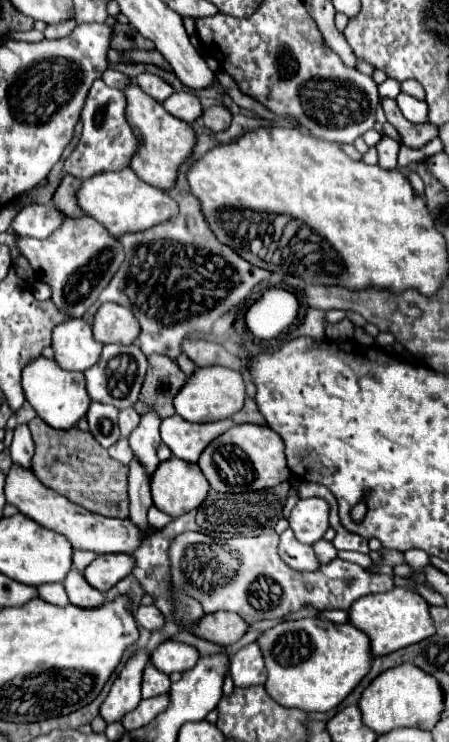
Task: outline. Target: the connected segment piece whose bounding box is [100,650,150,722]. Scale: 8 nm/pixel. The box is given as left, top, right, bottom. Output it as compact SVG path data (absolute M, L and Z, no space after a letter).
M136 650L130 660L124 664L122 672L114 680L108 698L100 706L100 716L106 722L116 722L120 720L126 712L132 712L142 696L140 696L140 684L142 684L142 674L144 668L150 662L150 654L146 650Z

